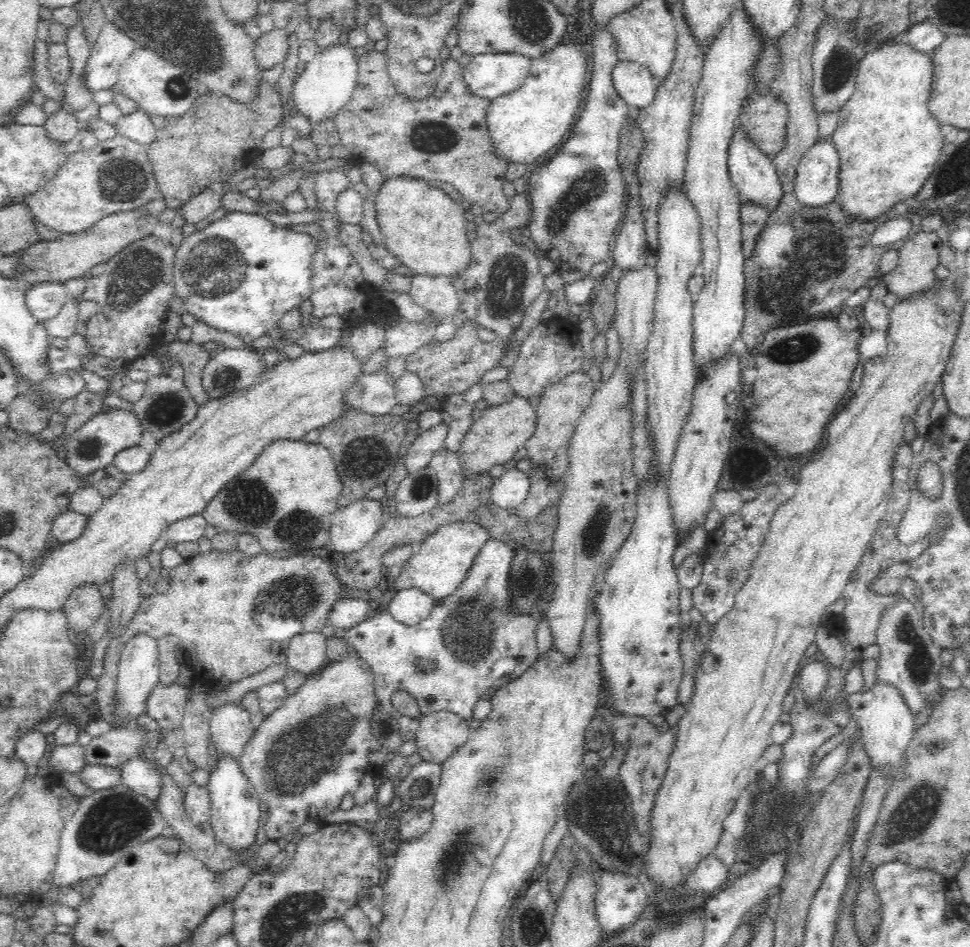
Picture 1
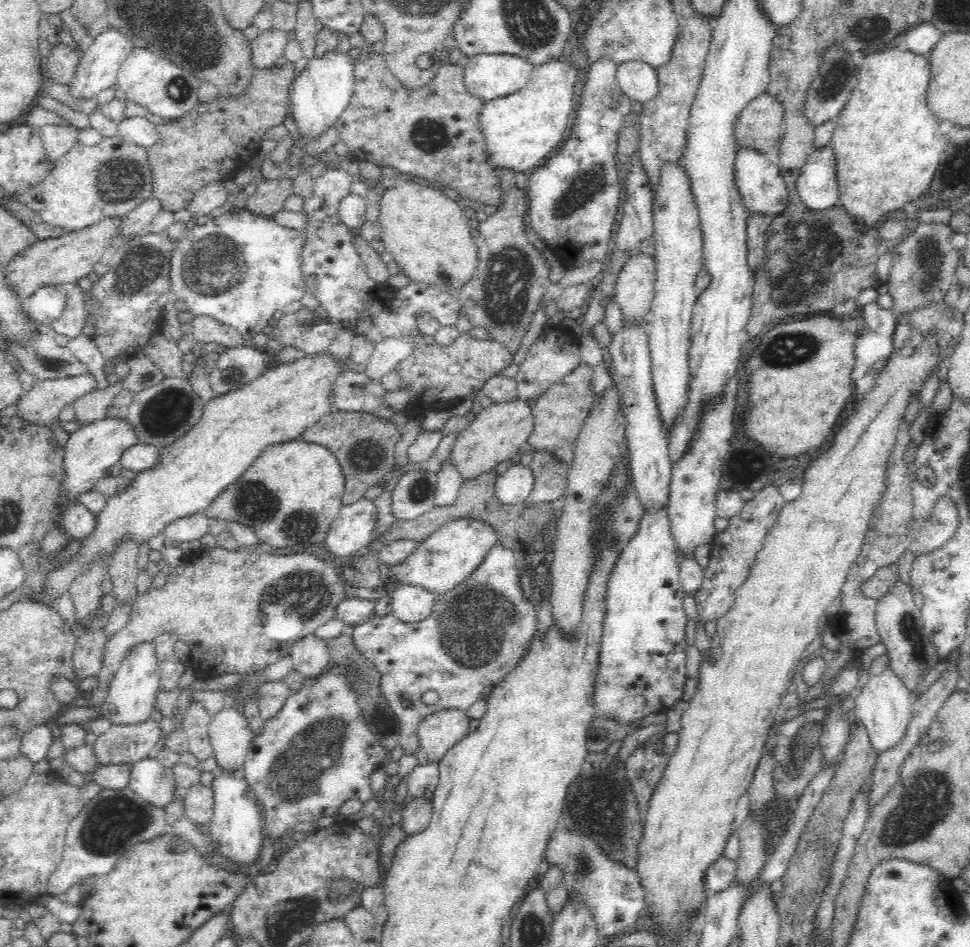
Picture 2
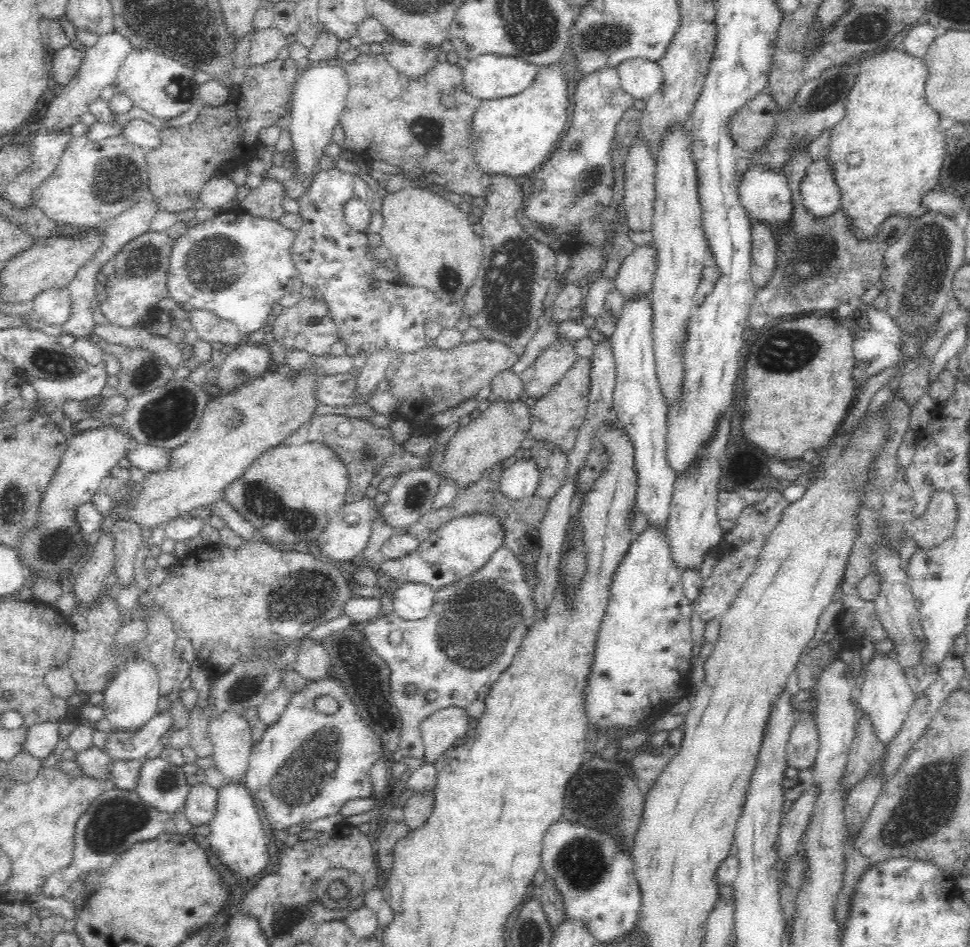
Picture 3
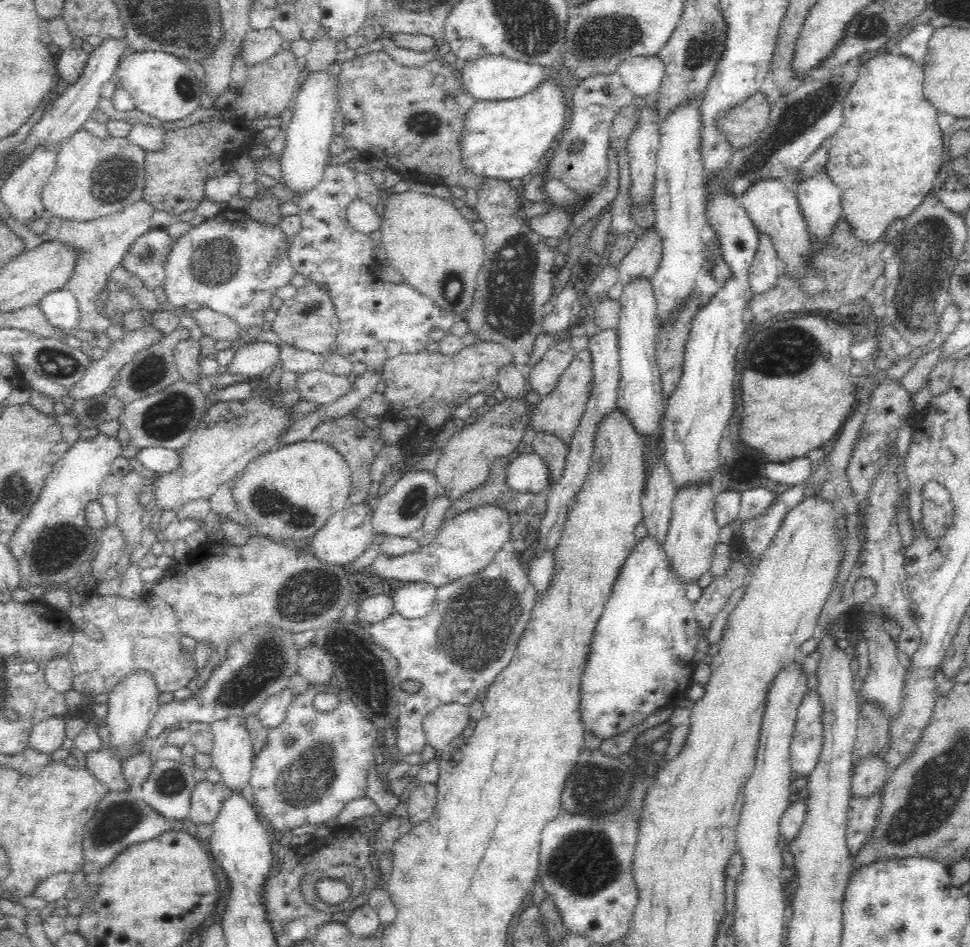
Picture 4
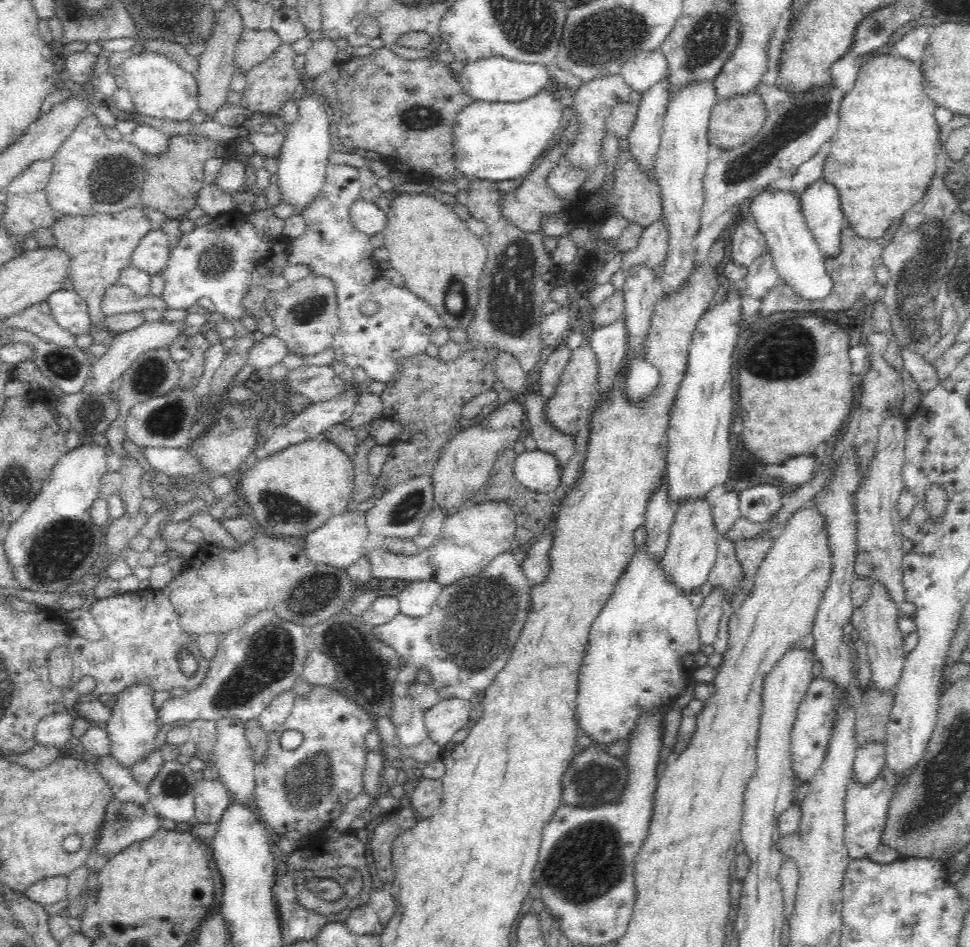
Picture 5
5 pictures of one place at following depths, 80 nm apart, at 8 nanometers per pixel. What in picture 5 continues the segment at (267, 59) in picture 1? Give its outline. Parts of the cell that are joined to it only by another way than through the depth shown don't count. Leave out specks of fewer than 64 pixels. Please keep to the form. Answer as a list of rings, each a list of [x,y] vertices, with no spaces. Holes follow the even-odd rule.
[[[244,26],[236,44],[234,69],[245,76],[254,66],[270,57],[280,44],[274,29],[254,30]]]

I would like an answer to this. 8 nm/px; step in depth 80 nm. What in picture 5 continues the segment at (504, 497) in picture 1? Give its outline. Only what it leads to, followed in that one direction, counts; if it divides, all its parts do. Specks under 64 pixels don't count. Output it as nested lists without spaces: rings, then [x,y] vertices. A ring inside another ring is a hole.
[[[525,449],[516,457],[513,469],[520,483],[538,492],[554,492],[562,484],[562,468],[552,451]]]

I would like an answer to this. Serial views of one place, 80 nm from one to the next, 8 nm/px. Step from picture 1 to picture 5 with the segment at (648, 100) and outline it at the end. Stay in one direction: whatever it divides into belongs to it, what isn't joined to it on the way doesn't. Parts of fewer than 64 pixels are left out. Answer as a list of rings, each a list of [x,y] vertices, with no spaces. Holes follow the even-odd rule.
[[[659,49],[646,50],[625,63],[621,76],[632,91],[641,93],[658,84],[668,70],[666,56]]]

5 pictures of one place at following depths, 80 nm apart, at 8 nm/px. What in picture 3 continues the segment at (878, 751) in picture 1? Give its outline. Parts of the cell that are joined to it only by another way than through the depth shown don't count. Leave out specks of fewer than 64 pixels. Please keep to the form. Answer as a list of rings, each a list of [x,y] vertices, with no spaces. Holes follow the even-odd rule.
[[[874,652],[866,668],[866,675],[859,694],[858,710],[872,717],[878,737],[886,744],[894,738],[914,704],[912,689],[910,689],[905,672],[906,670],[897,660],[890,658],[888,652]]]

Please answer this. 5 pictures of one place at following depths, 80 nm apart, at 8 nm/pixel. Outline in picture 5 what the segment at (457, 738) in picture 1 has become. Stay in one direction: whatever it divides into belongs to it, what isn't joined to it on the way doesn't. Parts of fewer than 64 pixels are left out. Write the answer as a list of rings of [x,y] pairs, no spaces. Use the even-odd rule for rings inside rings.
[[[449,696],[425,712],[425,732],[442,748],[450,745],[452,737],[468,724],[475,701]]]

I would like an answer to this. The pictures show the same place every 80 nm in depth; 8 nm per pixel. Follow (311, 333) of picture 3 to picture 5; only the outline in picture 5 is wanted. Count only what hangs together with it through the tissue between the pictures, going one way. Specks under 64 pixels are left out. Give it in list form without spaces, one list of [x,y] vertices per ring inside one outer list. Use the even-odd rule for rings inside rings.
[[[310,272],[302,280],[289,282],[284,290],[281,288],[270,291],[269,297],[274,302],[274,334],[286,343],[289,354],[306,357],[323,352],[330,346],[333,336],[341,326],[336,285],[330,275]]]

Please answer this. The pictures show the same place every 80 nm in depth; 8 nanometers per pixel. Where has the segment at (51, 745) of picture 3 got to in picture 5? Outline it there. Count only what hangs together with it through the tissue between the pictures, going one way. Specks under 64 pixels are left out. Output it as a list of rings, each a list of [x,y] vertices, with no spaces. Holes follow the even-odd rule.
[[[66,708],[44,716],[36,727],[36,744],[64,746],[72,738],[76,713]]]

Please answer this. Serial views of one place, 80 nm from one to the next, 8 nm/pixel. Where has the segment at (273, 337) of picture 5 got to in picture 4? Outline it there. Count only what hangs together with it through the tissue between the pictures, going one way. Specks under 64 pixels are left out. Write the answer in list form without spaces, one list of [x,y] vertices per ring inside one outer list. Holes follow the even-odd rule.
[[[249,341],[236,353],[228,365],[229,374],[240,374],[255,382],[269,373],[280,358],[280,346],[274,342]]]

